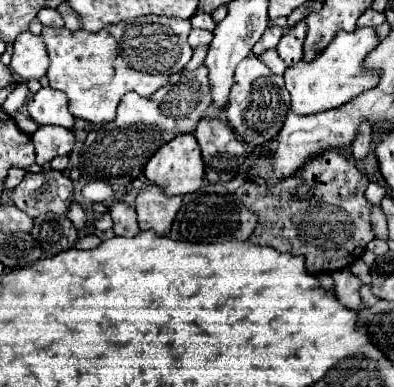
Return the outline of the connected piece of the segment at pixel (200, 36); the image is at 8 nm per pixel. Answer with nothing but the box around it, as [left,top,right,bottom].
[189,30,211,48]

